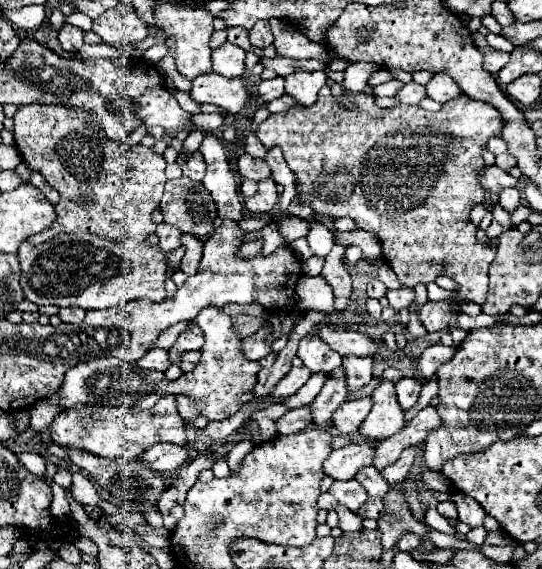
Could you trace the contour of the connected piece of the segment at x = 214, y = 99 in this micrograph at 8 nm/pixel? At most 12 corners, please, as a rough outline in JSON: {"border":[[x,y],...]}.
{"border":[[242,78],[192,80],[190,98],[238,114],[250,100]]}

